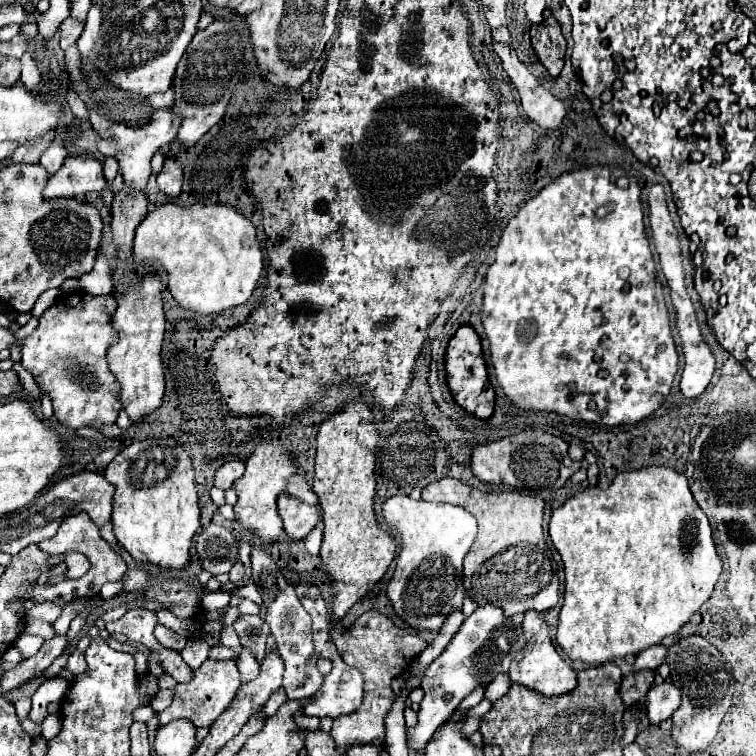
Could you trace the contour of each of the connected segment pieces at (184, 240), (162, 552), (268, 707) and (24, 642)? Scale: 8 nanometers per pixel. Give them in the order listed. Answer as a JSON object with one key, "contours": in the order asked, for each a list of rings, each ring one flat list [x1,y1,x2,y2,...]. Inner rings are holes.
{"contours":[[[161,204,139,224,133,258,159,260,169,274,169,290,181,308,199,314,217,314,243,304,263,272,263,252,251,220,227,204]],[[171,436,147,438,123,448,105,468,105,478,115,486,113,534,137,562,163,568,183,568,189,562,191,538,199,530,199,504,191,458]],[[281,687,275,691,263,707,263,716,269,718,275,714,278,708,288,700,284,689]],[[21,634,21,636,19,636,19,640,17,640,17,648,19,648,19,652,21,652,25,658,33,656,33,654,41,648,41,644,43,644,43,638,41,638,41,636]]]}

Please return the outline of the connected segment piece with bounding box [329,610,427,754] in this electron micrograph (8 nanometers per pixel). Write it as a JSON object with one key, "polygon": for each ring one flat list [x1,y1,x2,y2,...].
{"polygon":[[369,610,363,616,359,616,349,634,339,636,339,632,335,632,333,642,335,642,337,650,341,652,341,658,349,666,357,668,365,680,365,698,363,698,361,708,347,716,335,718,333,728,329,732,335,738,337,748,343,754,347,754,347,750,357,742,363,742,363,744,369,744,375,740,383,742,385,716,389,714,389,710,395,702,395,694,391,690,391,680,395,676,399,676,401,672,409,670,411,662,415,660,415,656,419,656,419,652,423,652,427,642,417,634,417,630,395,626,393,620,387,618,385,614,381,614,379,610]]}

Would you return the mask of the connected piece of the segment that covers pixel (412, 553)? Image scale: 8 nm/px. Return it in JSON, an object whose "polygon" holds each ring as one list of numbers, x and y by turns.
{"polygon":[[407,494,387,498,383,516,387,524,401,532,401,550,387,596,405,624,437,632,447,614,463,604,463,560,475,540,477,520,461,506,413,500]]}

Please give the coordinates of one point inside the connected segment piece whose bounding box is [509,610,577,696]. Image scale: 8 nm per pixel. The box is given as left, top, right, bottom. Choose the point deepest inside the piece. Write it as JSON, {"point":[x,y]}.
{"point":[540,667]}

